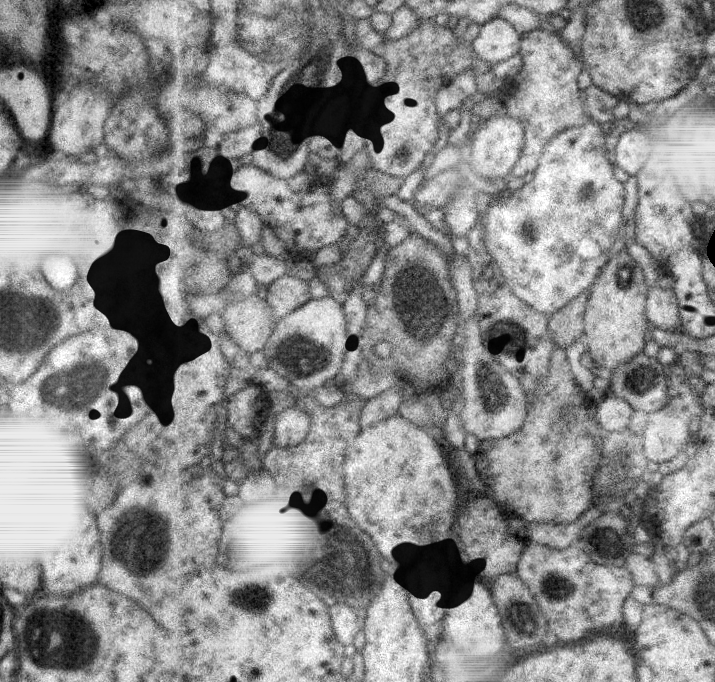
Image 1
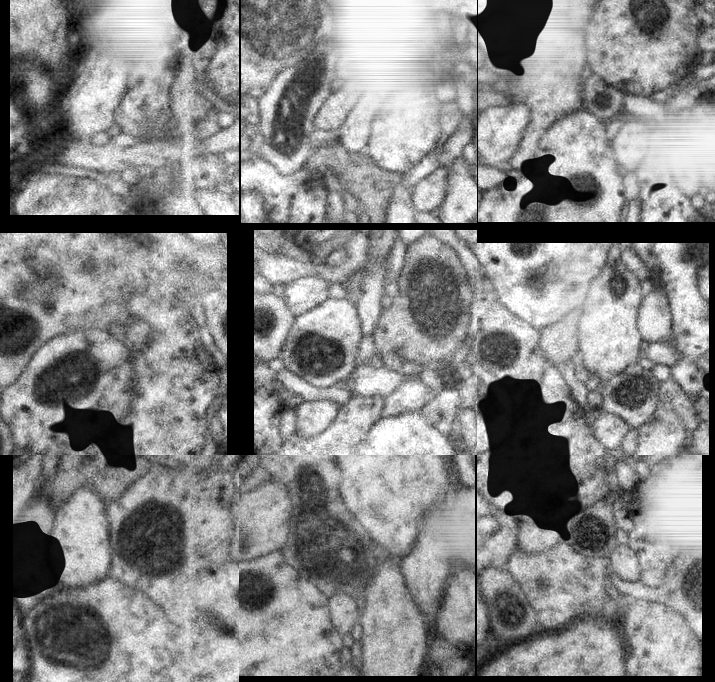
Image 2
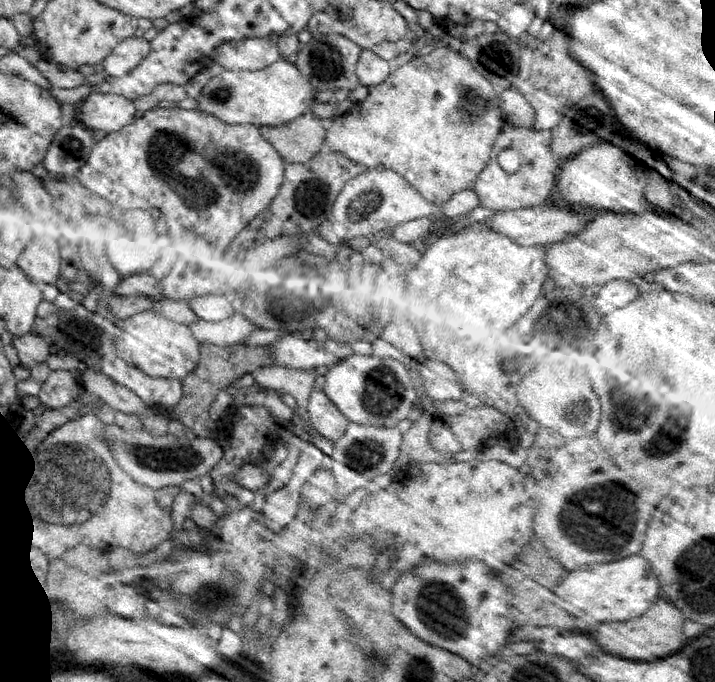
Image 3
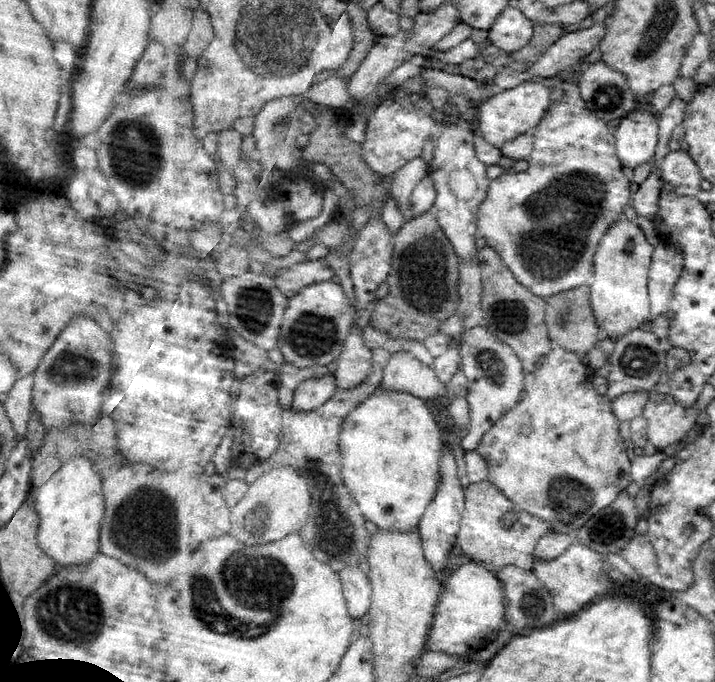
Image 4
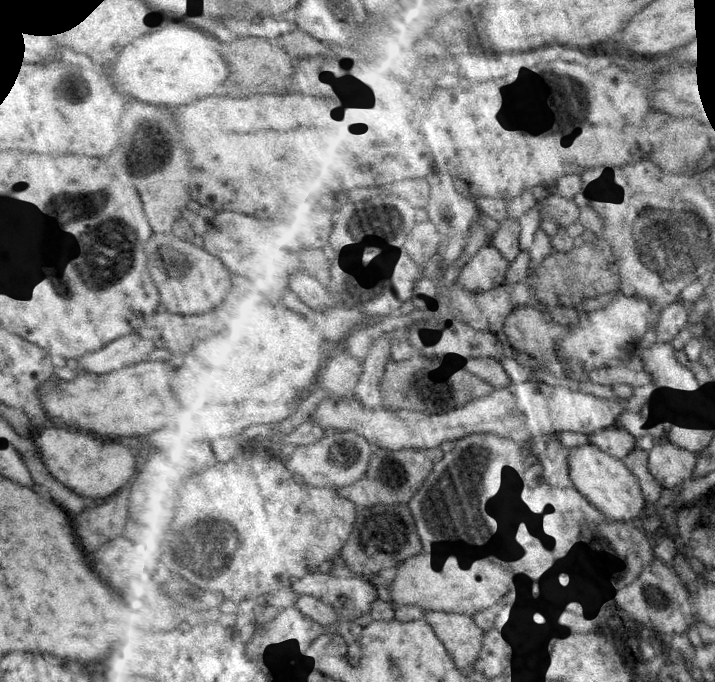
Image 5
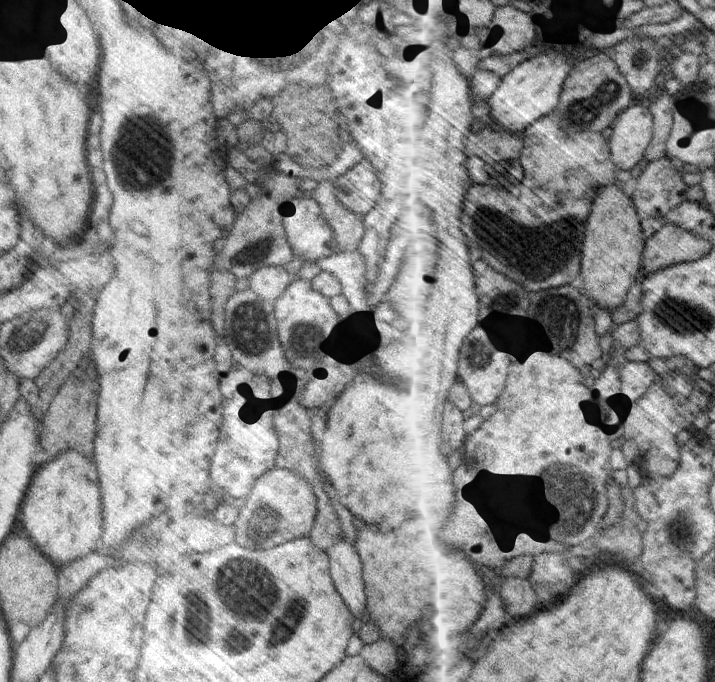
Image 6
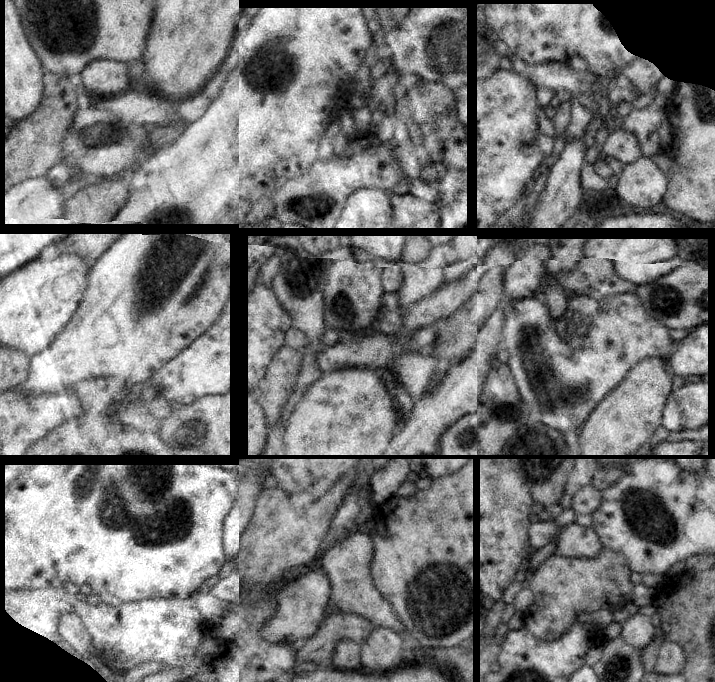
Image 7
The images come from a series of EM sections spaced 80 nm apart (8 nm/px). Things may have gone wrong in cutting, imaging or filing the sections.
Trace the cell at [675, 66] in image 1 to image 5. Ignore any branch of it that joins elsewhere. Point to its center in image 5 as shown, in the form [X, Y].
[657, 600]

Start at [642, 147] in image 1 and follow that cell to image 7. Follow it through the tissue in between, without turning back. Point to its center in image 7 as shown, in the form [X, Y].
[703, 351]

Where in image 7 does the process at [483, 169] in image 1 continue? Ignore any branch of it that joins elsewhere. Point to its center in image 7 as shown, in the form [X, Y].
[616, 253]

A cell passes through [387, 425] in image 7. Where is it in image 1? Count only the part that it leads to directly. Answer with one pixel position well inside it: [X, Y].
[399, 489]

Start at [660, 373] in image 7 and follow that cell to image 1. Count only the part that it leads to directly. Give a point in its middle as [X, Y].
[616, 316]

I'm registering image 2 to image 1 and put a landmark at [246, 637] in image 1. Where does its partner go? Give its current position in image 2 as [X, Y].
[244, 631]

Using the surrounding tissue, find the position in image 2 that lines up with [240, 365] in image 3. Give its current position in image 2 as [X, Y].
[364, 211]

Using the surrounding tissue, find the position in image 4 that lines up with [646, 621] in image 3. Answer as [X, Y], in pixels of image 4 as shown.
[34, 551]

